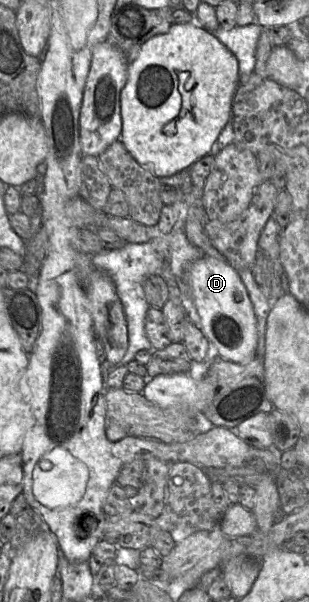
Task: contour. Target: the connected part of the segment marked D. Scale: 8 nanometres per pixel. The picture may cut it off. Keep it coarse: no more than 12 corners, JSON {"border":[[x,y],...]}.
{"border":[[202,255],[186,284],[218,355],[252,358],[256,317],[238,271]]}

